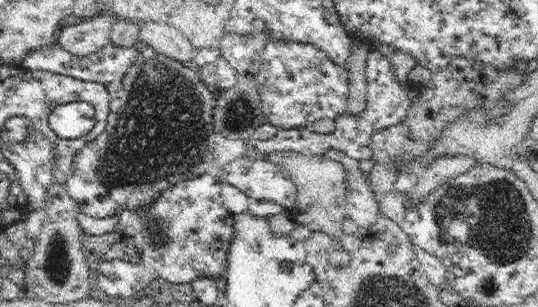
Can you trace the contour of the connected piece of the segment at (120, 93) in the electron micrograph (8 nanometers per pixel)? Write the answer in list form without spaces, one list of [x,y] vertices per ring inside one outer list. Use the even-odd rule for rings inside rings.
[[[138,39],[132,47],[128,48],[114,46],[114,44],[109,41],[102,49],[85,57],[72,55],[69,51],[66,51],[60,43],[56,43],[53,46],[44,46],[29,51],[29,54],[23,57],[23,62],[18,63],[18,66],[23,66],[30,71],[41,69],[42,71],[50,71],[60,75],[72,76],[81,79],[81,81],[102,83],[110,94],[110,103],[108,105],[110,106],[110,111],[108,113],[104,131],[96,139],[86,143],[86,145],[76,153],[72,163],[72,173],[66,177],[66,181],[64,181],[63,184],[64,189],[68,192],[68,195],[72,200],[74,200],[74,203],[76,203],[78,208],[80,208],[82,213],[104,219],[104,217],[110,215],[119,216],[120,212],[126,211],[126,209],[134,211],[134,209],[146,207],[146,205],[150,205],[154,199],[158,199],[168,187],[174,187],[174,185],[180,183],[180,181],[194,179],[200,174],[203,174],[204,171],[210,167],[210,162],[212,161],[212,149],[214,149],[214,138],[217,135],[213,126],[213,107],[215,105],[214,99],[216,97],[216,90],[204,84],[192,64],[176,61],[161,53],[159,54],[153,47],[146,45]]]

